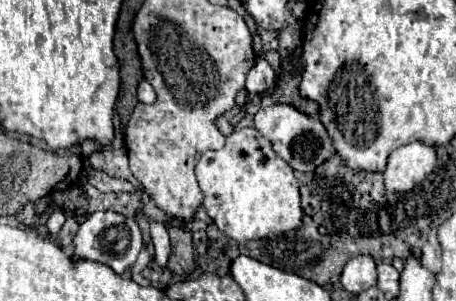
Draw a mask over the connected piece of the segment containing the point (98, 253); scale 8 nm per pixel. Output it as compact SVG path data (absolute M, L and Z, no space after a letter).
M94 212L90 214L78 228L74 240L74 260L94 260L100 264L110 266L116 274L124 274L138 258L138 252L142 250L142 234L134 218L126 218L116 212Z

